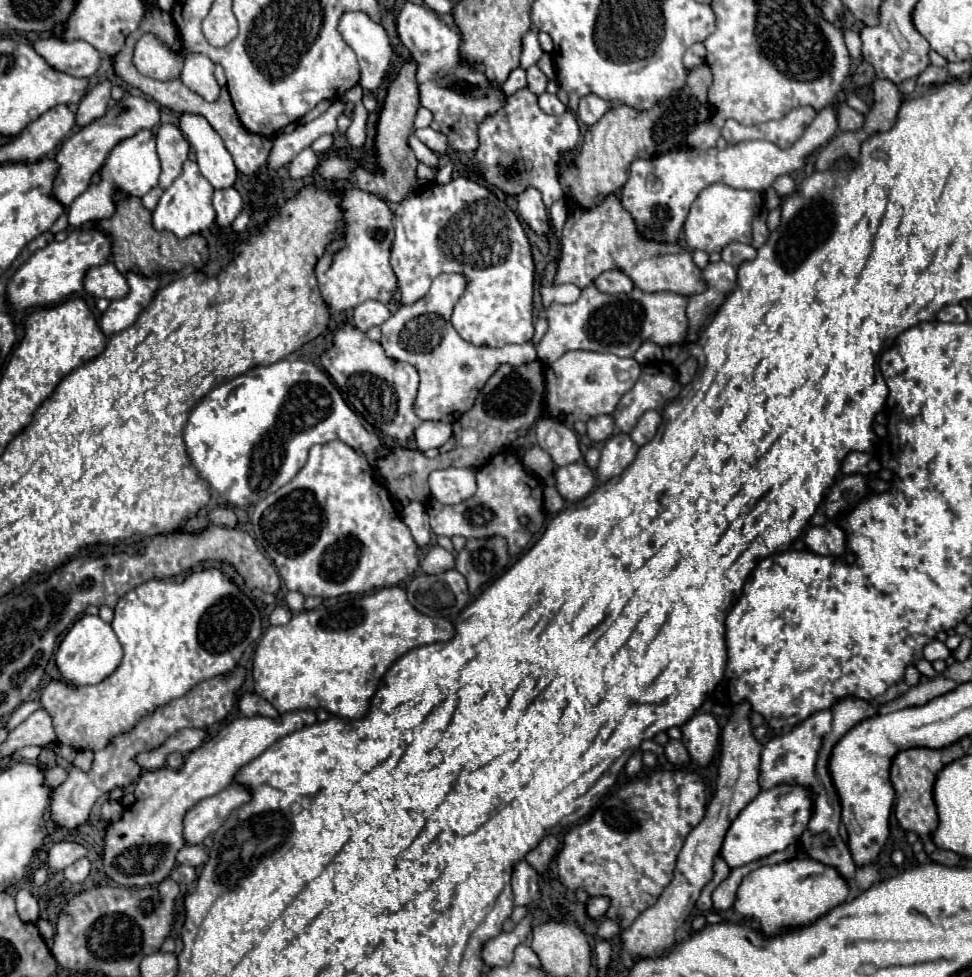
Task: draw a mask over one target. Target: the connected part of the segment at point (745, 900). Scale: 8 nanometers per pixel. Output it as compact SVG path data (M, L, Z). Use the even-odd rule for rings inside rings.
M812 858L786 860L774 866L762 866L750 872L740 888L734 902L734 910L746 918L760 922L760 930L766 936L774 936L788 928L804 926L842 904L848 896L848 882L838 874L836 868L826 866Z

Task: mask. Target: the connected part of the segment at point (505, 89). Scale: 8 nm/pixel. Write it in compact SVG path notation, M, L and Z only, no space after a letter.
M518 66L516 70L510 72L508 80L502 84L502 94L504 96L512 96L520 88L526 88L526 70Z

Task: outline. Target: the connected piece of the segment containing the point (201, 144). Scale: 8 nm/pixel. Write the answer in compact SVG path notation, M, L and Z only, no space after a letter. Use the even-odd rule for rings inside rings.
M184 112L180 114L180 130L196 152L202 176L218 190L234 186L236 166L226 150L222 138L214 132L204 116Z

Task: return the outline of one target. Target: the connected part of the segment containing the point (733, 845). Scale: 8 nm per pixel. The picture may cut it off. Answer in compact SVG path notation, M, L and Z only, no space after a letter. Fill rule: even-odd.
M780 784L776 788L764 790L732 822L732 826L726 832L720 856L726 860L730 868L738 868L748 862L766 858L774 852L780 852L802 836L802 832L808 826L810 814L812 814L812 798L806 788Z

